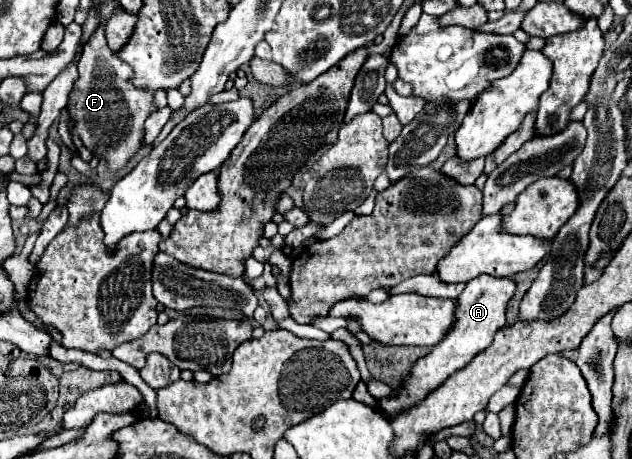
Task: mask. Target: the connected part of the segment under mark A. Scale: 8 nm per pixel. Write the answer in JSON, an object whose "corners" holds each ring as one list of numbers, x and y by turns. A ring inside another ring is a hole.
{"corners":[[481,275,481,277,475,277,473,281,469,281,467,287,463,289,463,293,457,297,457,311,455,311,457,321,455,321,453,329,447,333,447,337,441,341,441,345,435,345,429,355,421,357,413,365,411,375,405,377,405,381,403,381,403,391,399,391,395,397,379,399,379,409,387,415,405,411,405,409,413,407,417,401,421,401,423,397,427,397,429,391,437,389,441,385,441,381,445,381,453,371,463,369,473,359,473,355,483,351,493,341,493,335,505,325,505,309,507,309,507,303,511,301,511,297,515,295,515,287,517,285,511,279,489,277,489,275]]}

